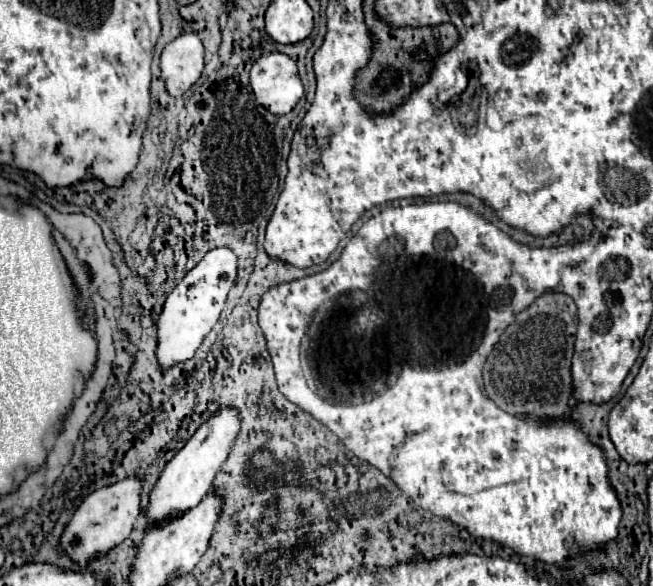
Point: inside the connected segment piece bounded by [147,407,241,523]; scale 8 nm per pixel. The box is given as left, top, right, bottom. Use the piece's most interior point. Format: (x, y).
(188, 476)

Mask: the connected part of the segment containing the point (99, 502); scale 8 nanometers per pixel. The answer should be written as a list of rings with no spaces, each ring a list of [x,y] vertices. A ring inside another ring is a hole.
[[[125,477],[123,481],[117,481],[113,485],[107,485],[87,495],[61,537],[61,547],[67,551],[67,555],[73,561],[81,561],[81,559],[89,561],[97,553],[105,553],[115,545],[119,545],[123,539],[127,539],[133,529],[133,523],[141,513],[139,505],[141,505],[143,485],[145,481],[139,477]]]

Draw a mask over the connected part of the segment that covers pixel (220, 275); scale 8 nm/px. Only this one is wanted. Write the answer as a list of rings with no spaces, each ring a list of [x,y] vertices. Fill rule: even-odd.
[[[215,247],[173,289],[157,321],[157,335],[159,335],[157,359],[161,367],[167,369],[175,363],[181,363],[193,357],[197,347],[203,343],[203,337],[217,323],[219,313],[223,311],[223,305],[225,305],[227,293],[235,283],[235,277],[237,277],[237,255],[229,247]]]

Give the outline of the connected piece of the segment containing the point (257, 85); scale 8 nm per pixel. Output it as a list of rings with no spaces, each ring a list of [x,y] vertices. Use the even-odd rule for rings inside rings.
[[[283,53],[261,55],[251,67],[251,87],[257,103],[273,115],[287,115],[303,97],[297,63]]]

